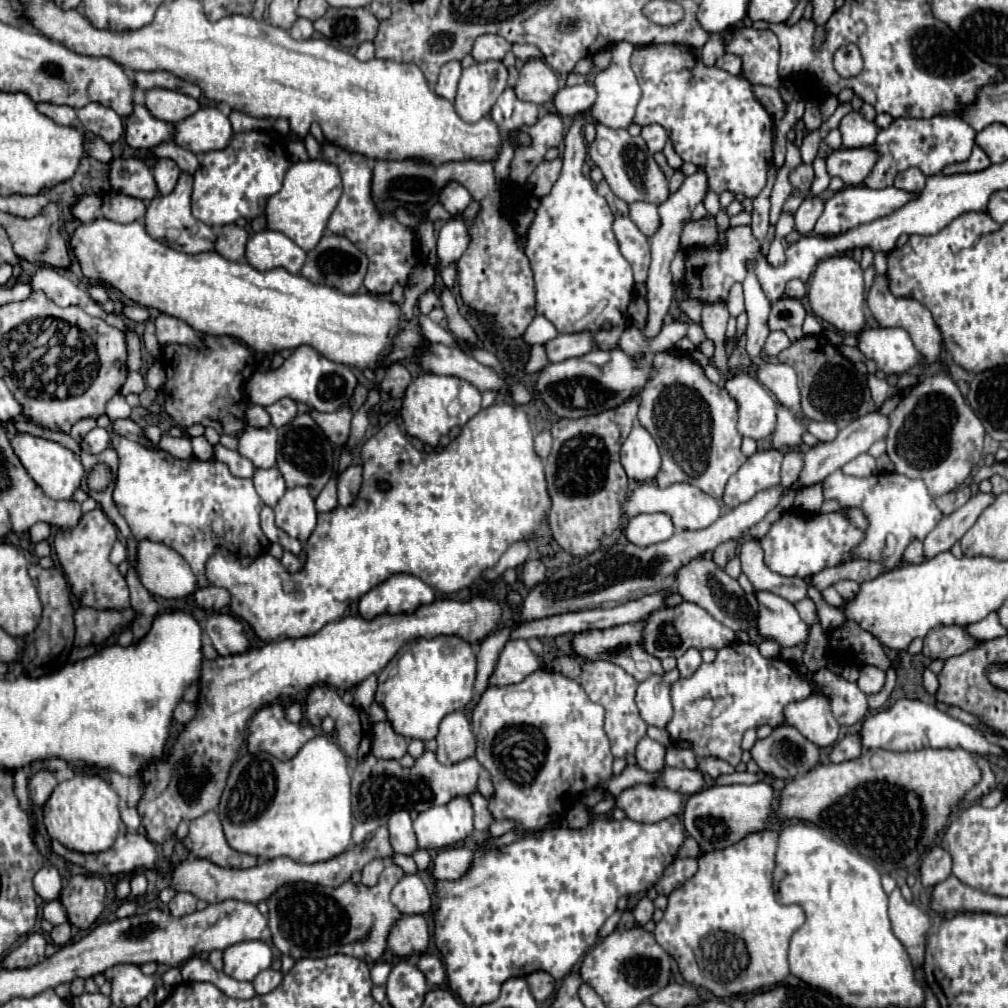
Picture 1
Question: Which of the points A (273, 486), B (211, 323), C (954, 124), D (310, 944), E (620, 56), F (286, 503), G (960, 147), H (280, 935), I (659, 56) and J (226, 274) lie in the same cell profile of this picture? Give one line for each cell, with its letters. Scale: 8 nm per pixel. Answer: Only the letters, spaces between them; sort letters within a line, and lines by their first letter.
A
B J
C G
D H
E
F
I

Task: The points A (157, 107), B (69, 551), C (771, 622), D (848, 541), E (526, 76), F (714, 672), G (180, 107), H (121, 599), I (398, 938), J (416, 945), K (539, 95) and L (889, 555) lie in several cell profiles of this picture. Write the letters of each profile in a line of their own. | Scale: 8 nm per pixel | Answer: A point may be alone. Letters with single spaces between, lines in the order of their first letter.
A G
B H
C
D
E K
F
I J
L

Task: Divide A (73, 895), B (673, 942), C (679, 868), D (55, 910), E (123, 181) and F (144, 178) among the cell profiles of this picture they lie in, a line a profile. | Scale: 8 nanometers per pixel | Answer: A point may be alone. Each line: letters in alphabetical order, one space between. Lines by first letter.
A
B
C
D
E F

